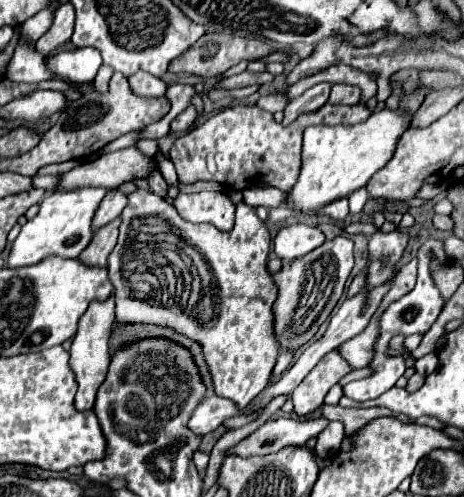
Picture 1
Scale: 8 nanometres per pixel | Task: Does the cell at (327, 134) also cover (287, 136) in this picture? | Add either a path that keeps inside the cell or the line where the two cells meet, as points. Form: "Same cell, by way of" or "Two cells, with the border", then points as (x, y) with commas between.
Two cells, with the border (288, 192), (297, 184), (297, 179), (301, 172), (303, 139), (307, 127), (338, 124), (354, 125), (366, 121), (372, 112)

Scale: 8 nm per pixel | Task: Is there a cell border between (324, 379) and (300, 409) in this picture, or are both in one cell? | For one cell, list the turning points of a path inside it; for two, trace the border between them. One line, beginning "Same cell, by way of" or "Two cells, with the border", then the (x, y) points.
Same cell, by way of (311, 396)

